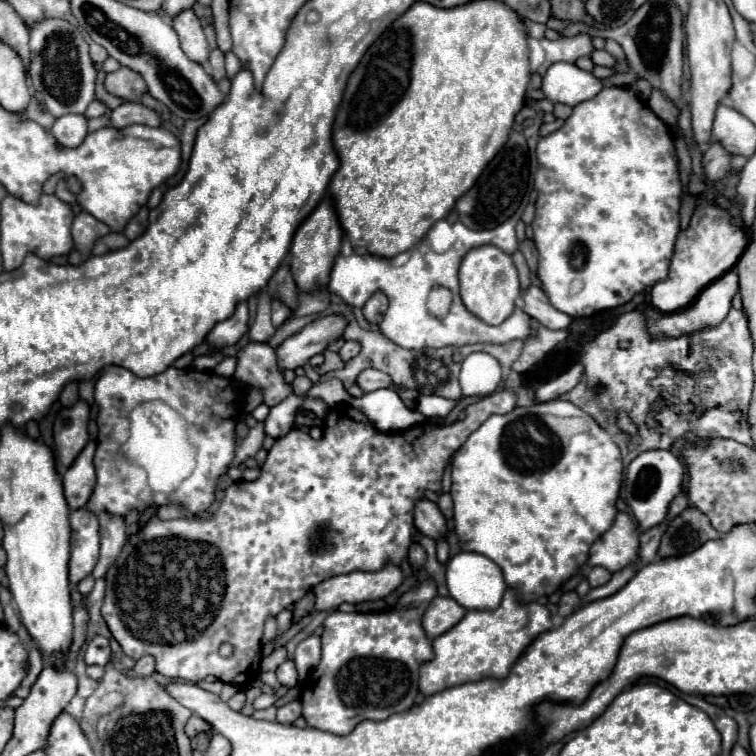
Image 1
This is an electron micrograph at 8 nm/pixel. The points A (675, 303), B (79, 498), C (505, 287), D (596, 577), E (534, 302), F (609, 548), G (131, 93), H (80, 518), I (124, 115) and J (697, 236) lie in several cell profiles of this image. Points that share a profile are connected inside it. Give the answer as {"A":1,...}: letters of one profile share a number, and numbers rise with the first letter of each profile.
{"A":1,"B":2,"C":3,"D":4,"E":5,"F":6,"G":7,"H":8,"I":9,"J":1}

